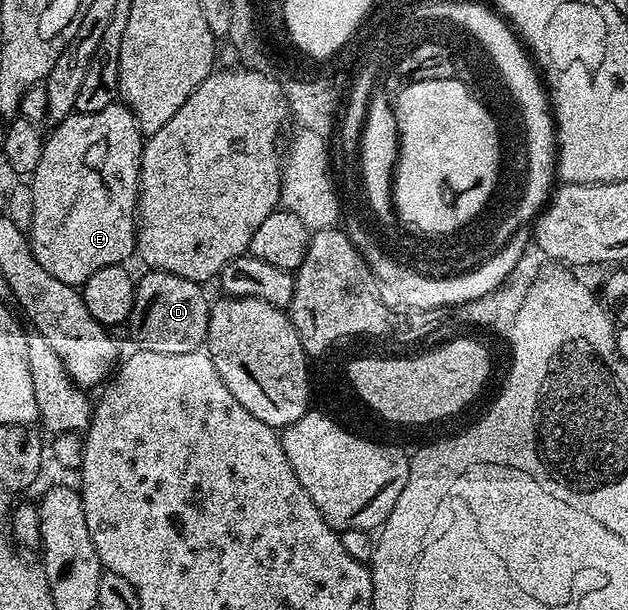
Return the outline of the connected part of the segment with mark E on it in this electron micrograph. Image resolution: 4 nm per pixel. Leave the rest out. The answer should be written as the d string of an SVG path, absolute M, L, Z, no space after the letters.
M119 101L109 104L105 109L97 109L97 113L85 113L84 111L72 113L61 122L54 124L50 130L52 130L51 135L49 131L43 141L41 165L37 165L35 174L30 176L29 179L33 191L33 221L29 238L33 249L33 257L37 257L41 269L45 269L45 273L53 273L53 277L57 277L57 281L78 288L89 277L93 277L93 273L97 273L97 269L105 269L114 263L126 264L128 262L126 259L130 255L134 256L136 254L135 228L139 210L139 166L143 156L145 136L143 130L139 127L139 122L135 119L135 115Z

